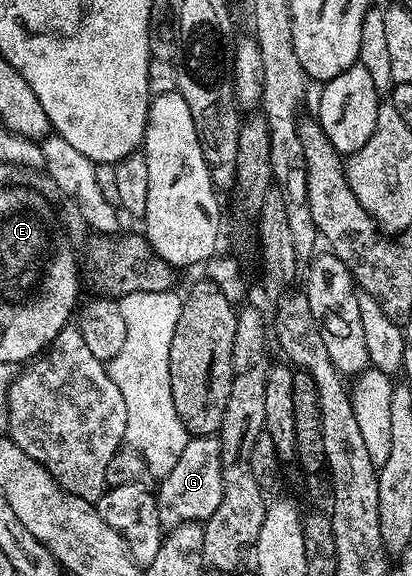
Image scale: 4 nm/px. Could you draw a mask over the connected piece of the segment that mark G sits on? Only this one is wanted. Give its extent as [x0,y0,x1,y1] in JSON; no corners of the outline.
[155,437,224,528]

